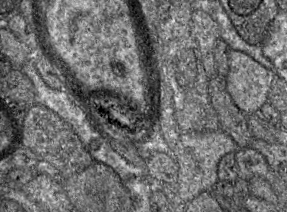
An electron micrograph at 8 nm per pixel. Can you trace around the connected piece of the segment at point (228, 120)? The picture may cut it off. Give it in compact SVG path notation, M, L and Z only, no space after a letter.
M218 75L209 79L208 92L221 130L234 140L238 148L250 147L254 138L248 129L247 115L234 104L226 88L225 77Z

